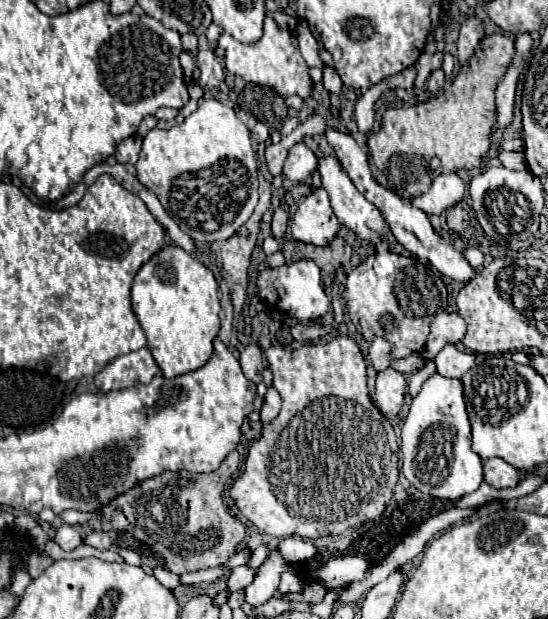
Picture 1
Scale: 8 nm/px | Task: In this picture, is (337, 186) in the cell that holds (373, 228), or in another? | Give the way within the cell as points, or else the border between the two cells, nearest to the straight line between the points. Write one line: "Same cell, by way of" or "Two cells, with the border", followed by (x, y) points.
Same cell, by way of (371, 218), (364, 216), (342, 208)

